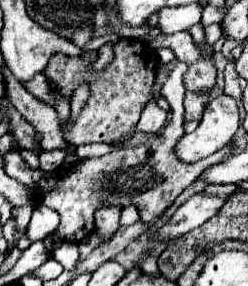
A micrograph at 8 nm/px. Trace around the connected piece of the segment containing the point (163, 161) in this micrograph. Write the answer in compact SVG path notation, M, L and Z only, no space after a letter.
M175 62L175 66L169 70L167 80L163 82L161 96L171 104L173 118L157 132L157 138L147 144L137 144L131 148L119 148L113 150L105 156L99 158L85 158L81 160L75 168L71 170L61 170L57 172L57 188L39 194L39 202L45 204L47 208L53 208L59 216L59 228L55 230L57 240L67 240L73 244L83 242L91 232L93 232L93 214L99 206L135 206L141 220L149 222L157 218L163 210L167 210L173 200L189 186L193 184L201 172L205 172L211 164L219 164L225 160L225 156L231 154L231 146L225 146L223 150L207 156L205 160L199 160L195 164L185 164L177 160L175 156L175 144L179 142L179 136L183 136L183 98L185 98L185 88L183 88L183 74L187 70L185 62Z

